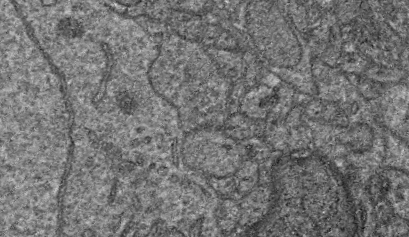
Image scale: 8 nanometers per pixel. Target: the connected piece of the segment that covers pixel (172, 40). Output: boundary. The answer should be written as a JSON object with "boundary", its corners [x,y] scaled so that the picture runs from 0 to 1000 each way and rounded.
{"boundary":[[[416,135],[389,190],[389,228],[372,266],[362,321],[374,376],[433,456],[440,532],[455,565],[487,540],[540,544],[562,489],[555,464],[555,418],[570,346],[540,308],[528,266],[506,228],[504,203],[487,173],[457,169]]]}

